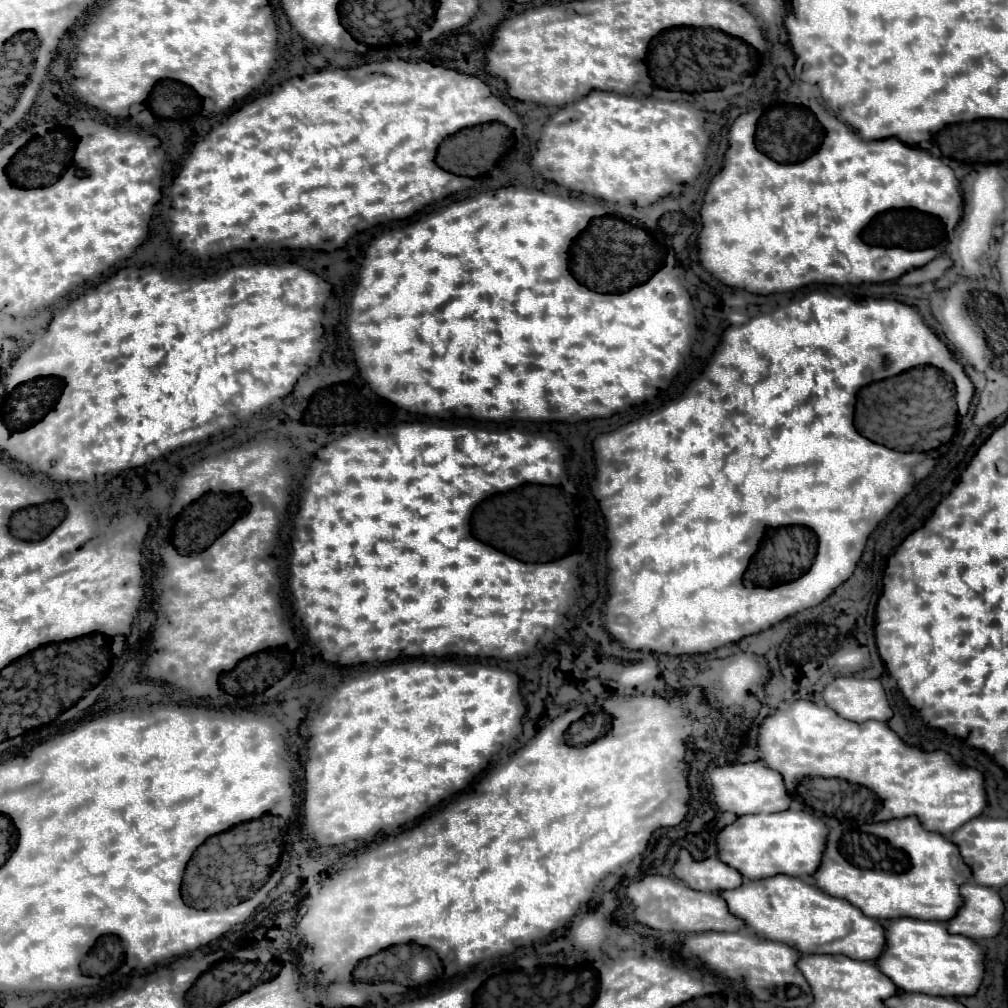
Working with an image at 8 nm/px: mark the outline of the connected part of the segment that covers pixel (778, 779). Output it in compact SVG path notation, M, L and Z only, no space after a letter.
M763 762L713 768L709 772L709 778L711 778L711 796L723 812L733 812L737 816L743 816L743 814L759 814L759 812L771 814L789 810L791 796L785 788L783 776L777 770L765 766Z

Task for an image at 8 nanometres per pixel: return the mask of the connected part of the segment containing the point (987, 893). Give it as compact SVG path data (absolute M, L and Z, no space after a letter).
M975 882L963 884L961 894L965 906L953 920L947 922L949 932L969 938L993 938L1003 930L1005 904L995 888L979 886Z

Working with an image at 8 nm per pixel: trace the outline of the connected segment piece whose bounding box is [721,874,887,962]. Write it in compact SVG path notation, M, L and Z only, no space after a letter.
M781 874L781 876L757 880L757 882L745 880L743 886L739 886L735 890L721 892L721 896L729 904L731 914L735 914L737 918L745 920L745 924L757 936L789 944L789 946L797 948L801 954L845 954L845 956L849 956L853 960L873 962L873 960L879 960L879 956L881 956L881 952L885 950L885 944L887 944L885 926L883 926L881 920L865 916L859 908L855 908L847 900L833 898L827 892L823 892L821 888L817 888L815 884L811 884L811 882L803 880L803 878L783 876Z

